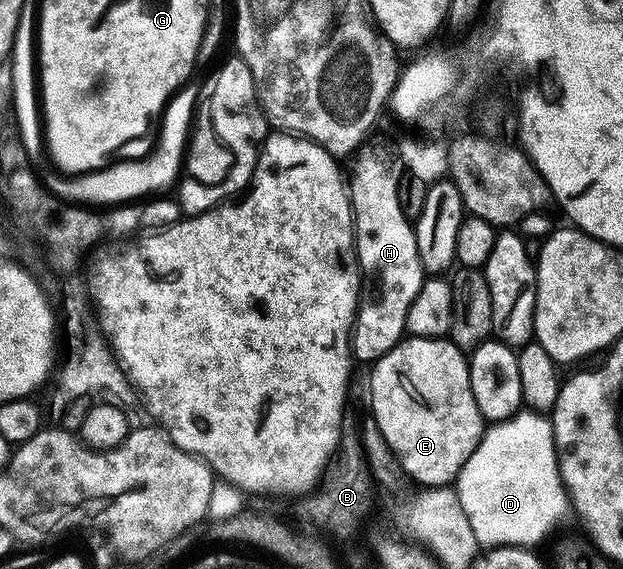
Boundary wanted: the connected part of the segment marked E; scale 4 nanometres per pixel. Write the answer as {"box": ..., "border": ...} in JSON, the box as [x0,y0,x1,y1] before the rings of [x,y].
{"box":[372,337,486,488],"border":[[[405,337],[390,353],[386,353],[382,358],[377,359],[372,371],[372,415],[376,418],[375,430],[382,433],[384,443],[391,447],[393,456],[398,463],[404,466],[405,471],[418,482],[424,483],[425,488],[447,487],[459,475],[460,470],[466,465],[470,453],[480,444],[480,438],[486,430],[486,420],[482,412],[478,409],[478,401],[474,401],[474,393],[470,385],[470,373],[468,372],[468,359],[465,352],[461,351],[451,338],[441,337],[439,339],[418,339],[415,337]]]}

